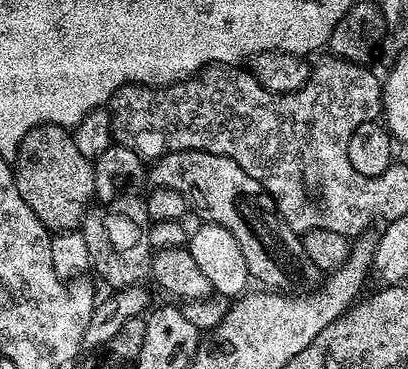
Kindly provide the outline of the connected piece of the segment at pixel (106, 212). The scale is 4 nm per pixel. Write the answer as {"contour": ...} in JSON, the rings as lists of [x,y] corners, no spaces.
{"contour":[[[106,205],[97,211],[87,211],[82,221],[81,235],[88,247],[90,266],[110,289],[137,287],[142,278],[151,274],[152,242],[147,224],[130,215],[118,215],[117,206]]]}

